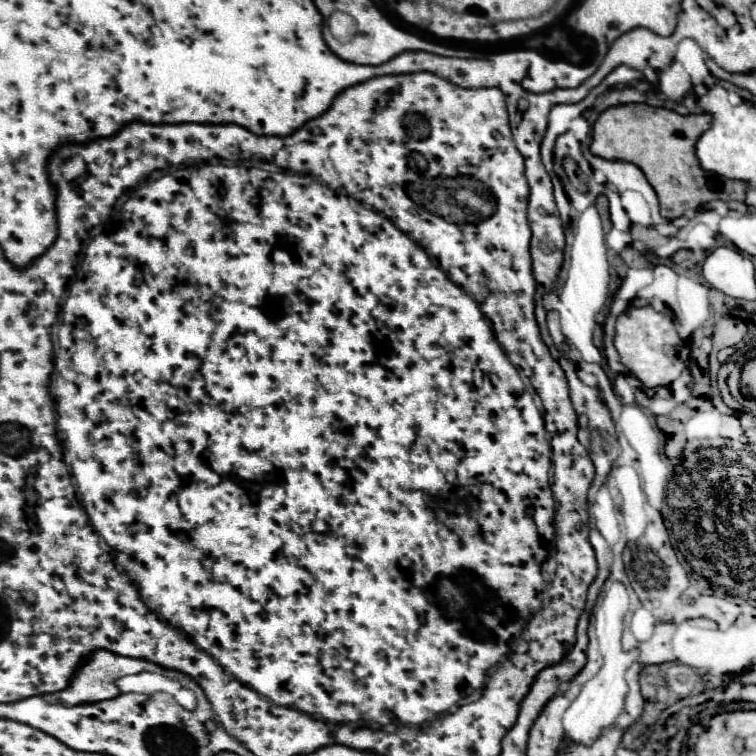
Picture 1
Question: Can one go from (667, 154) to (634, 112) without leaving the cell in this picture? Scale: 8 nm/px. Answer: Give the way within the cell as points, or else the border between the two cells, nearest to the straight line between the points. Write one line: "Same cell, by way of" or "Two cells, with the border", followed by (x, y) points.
Same cell, by way of (657, 130)

